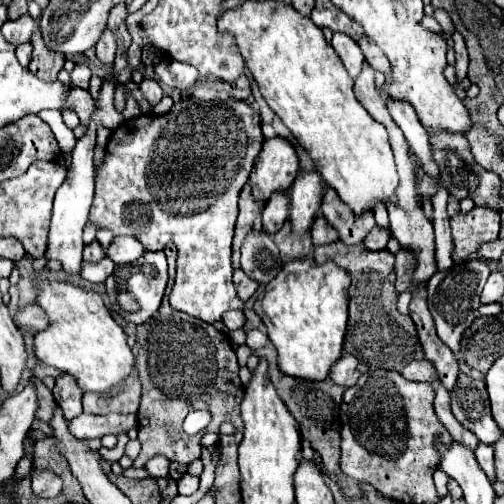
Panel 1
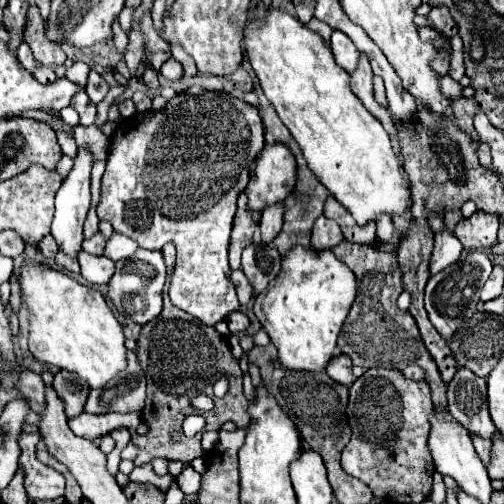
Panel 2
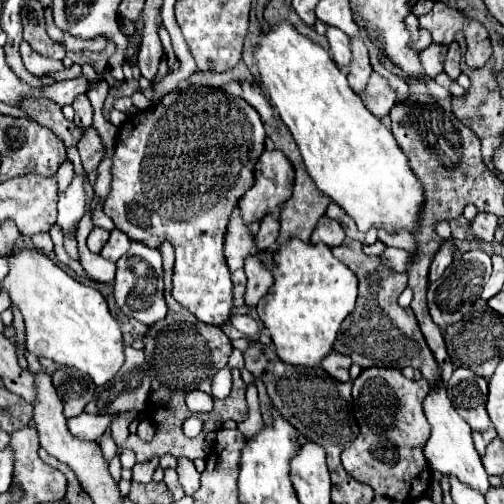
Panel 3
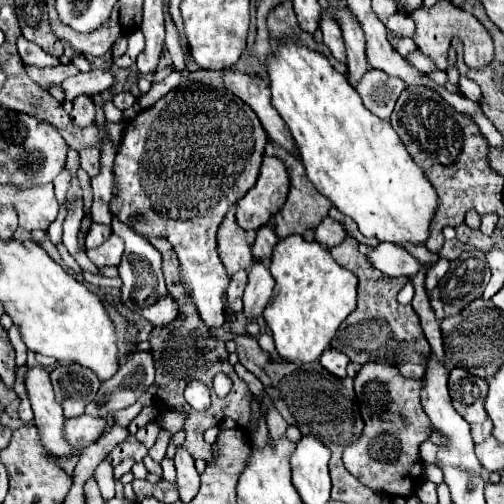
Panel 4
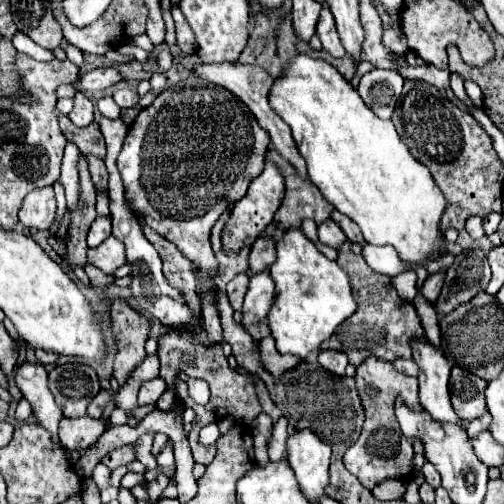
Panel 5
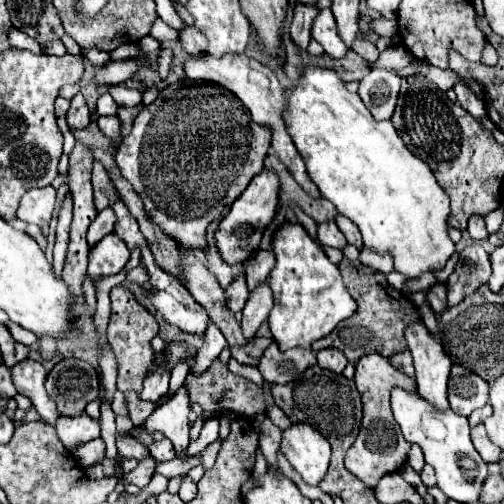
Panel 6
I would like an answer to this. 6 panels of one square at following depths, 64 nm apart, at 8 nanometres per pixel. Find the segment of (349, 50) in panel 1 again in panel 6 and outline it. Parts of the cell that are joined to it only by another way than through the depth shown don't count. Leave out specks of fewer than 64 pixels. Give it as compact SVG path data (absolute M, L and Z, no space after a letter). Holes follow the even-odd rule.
M330 8L320 10L320 14L316 16L316 20L312 24L312 38L318 40L324 48L324 52L330 54L332 58L342 58L348 50L336 32L336 20L332 20Z

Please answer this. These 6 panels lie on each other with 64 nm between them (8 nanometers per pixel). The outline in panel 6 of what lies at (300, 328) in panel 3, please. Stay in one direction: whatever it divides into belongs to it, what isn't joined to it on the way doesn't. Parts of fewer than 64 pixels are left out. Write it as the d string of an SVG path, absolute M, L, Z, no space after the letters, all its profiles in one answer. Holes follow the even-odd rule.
M286 222L274 234L276 266L270 272L270 288L280 294L270 312L270 330L282 352L288 348L312 348L312 342L326 338L338 322L356 312L356 302L344 288L344 280L336 264L332 264L322 248L298 224Z

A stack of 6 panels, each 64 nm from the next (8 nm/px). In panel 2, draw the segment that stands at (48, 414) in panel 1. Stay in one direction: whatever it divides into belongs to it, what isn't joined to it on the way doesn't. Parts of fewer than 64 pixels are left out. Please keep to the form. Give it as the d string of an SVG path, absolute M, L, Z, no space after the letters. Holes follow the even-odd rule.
M24 370L24 372L20 372L18 380L14 380L14 384L24 396L28 396L30 408L36 414L42 414L46 408L46 386L42 382L42 376L34 374L30 370Z

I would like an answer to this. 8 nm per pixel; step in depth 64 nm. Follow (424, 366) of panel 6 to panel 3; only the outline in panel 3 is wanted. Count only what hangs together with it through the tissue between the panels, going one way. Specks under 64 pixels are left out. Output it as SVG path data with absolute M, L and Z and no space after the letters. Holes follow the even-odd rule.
M444 386L430 390L430 394L424 400L424 412L432 426L432 434L424 446L424 456L426 456L428 464L432 466L432 470L438 470L440 474L456 476L460 482L468 484L470 488L476 488L480 494L486 494L490 488L490 482L488 482L488 474L484 472L482 460L474 448L470 426L458 416L454 406L450 404Z

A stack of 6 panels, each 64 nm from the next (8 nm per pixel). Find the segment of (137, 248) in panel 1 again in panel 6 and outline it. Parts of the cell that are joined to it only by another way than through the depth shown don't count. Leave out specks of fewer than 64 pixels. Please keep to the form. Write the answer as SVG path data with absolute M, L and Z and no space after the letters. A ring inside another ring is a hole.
M108 234L94 248L90 248L88 276L94 280L98 276L118 274L128 260L130 250L126 248L126 244L116 234Z

